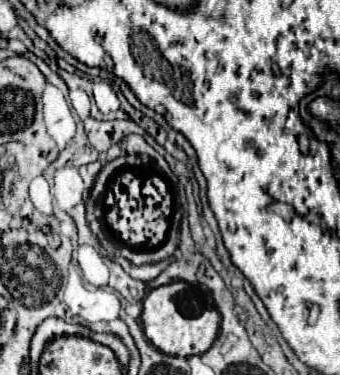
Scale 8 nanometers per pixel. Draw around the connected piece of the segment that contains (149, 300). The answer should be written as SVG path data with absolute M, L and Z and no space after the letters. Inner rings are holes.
M173 281L169 285L161 285L153 289L145 297L141 323L147 339L159 351L163 351L165 355L191 357L205 353L213 345L219 329L219 313L207 301L205 293L197 285L185 281Z

